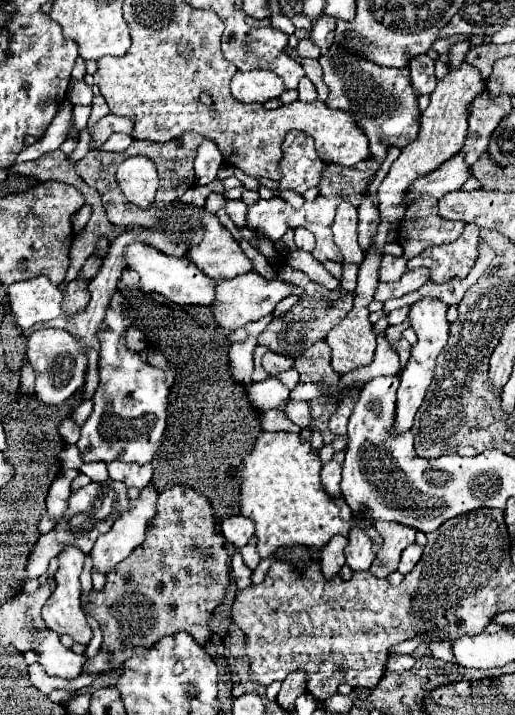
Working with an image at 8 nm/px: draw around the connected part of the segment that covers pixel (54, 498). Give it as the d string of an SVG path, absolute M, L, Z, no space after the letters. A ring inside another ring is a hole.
M65 469L51 485L49 495L47 495L47 511L59 521L61 515L67 509L67 499L71 495L71 481L75 479L75 475L79 475L79 471L73 469Z

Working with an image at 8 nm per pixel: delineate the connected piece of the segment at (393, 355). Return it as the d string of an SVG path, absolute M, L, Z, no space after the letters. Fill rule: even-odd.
M377 333L377 351L375 351L375 359L363 367L363 369L355 369L353 373L347 373L345 377L341 377L343 385L349 385L353 381L359 383L367 383L377 375L397 375L401 371L401 361L397 351L393 349L393 345L385 339L385 333Z

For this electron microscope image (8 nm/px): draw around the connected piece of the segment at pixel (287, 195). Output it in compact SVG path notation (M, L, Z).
M281 191L279 193L279 197L285 201L285 203L289 203L293 209L297 209L297 207L301 207L301 203L305 203L305 199L301 197L301 193L297 193L297 191Z

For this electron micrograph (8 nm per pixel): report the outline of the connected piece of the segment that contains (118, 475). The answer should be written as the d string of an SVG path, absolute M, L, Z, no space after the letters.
M117 461L109 463L109 477L115 481L123 481L127 487L147 487L153 475L153 467L147 465L139 465L139 463L127 463L127 465L119 465Z

